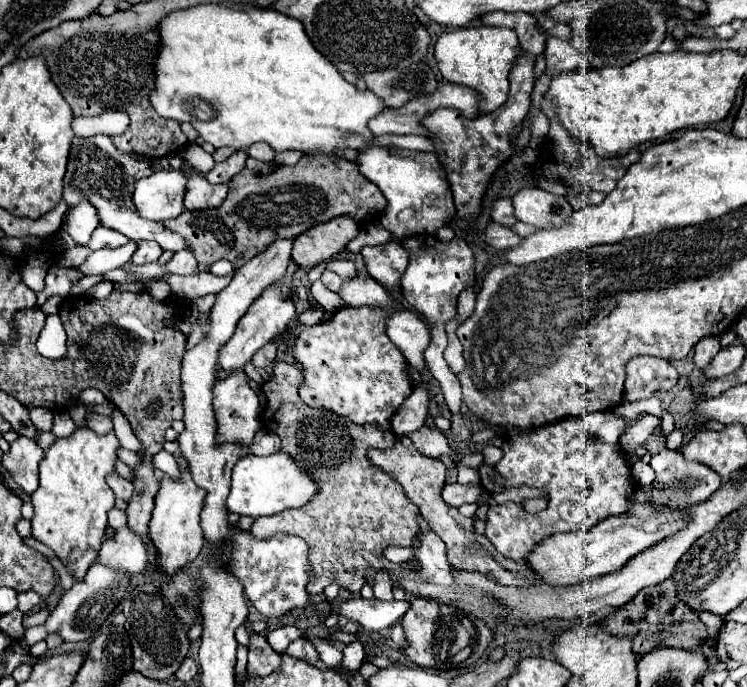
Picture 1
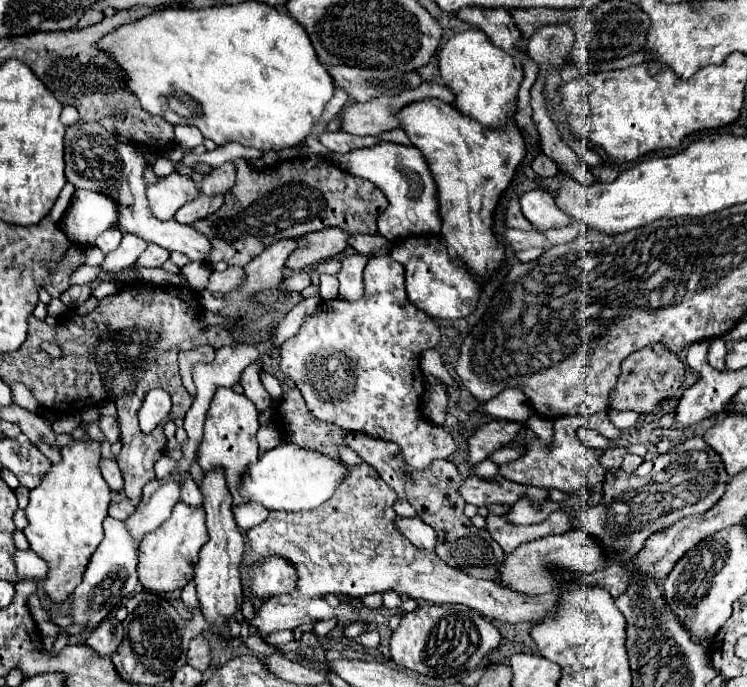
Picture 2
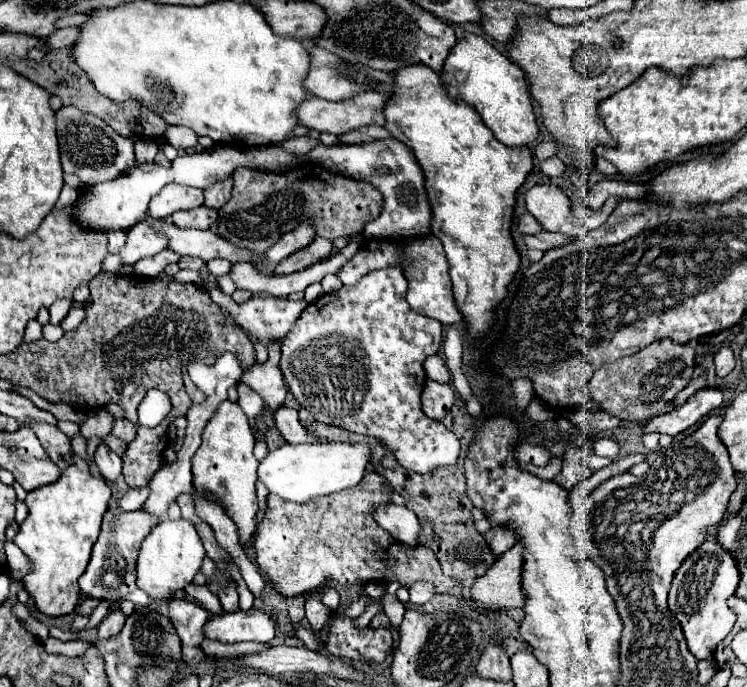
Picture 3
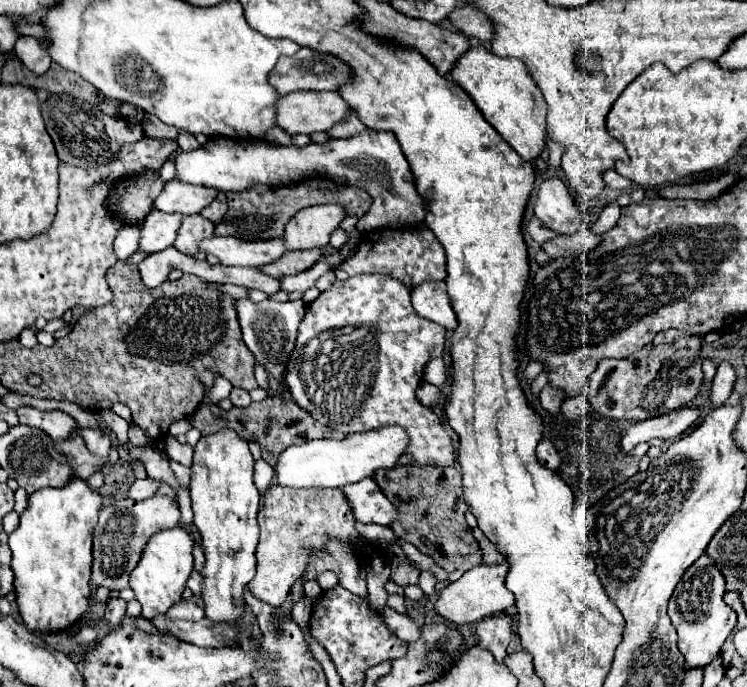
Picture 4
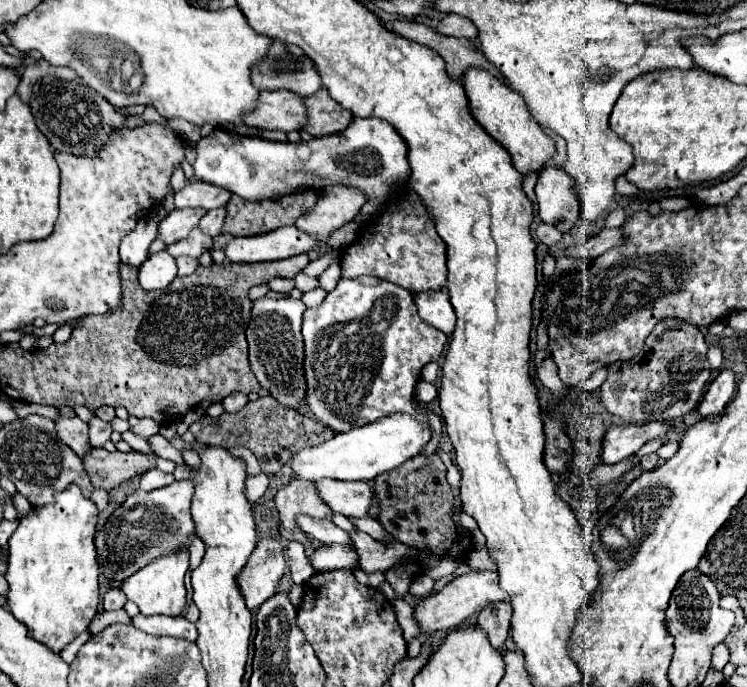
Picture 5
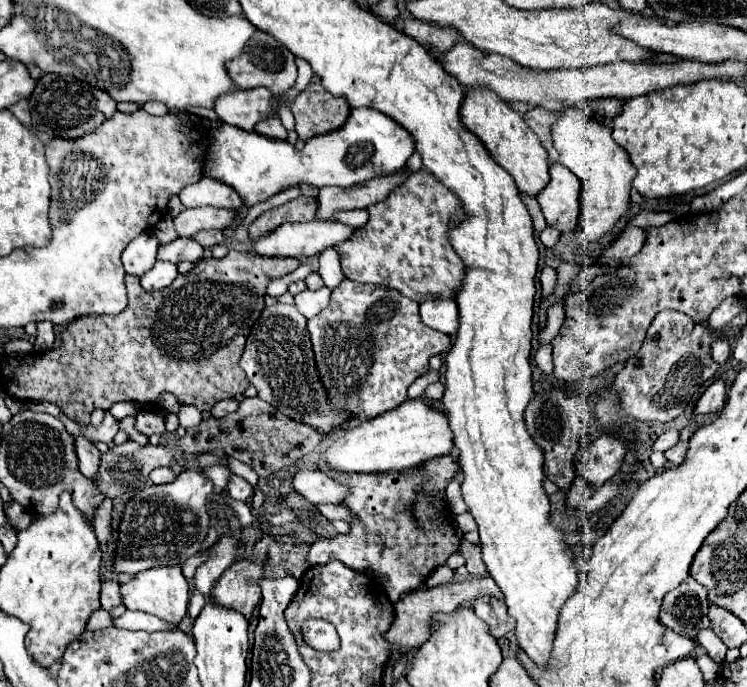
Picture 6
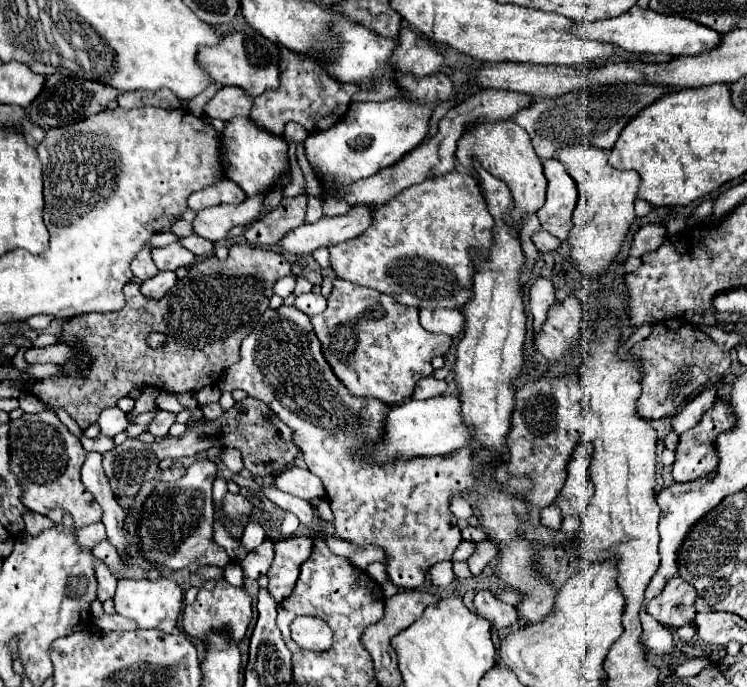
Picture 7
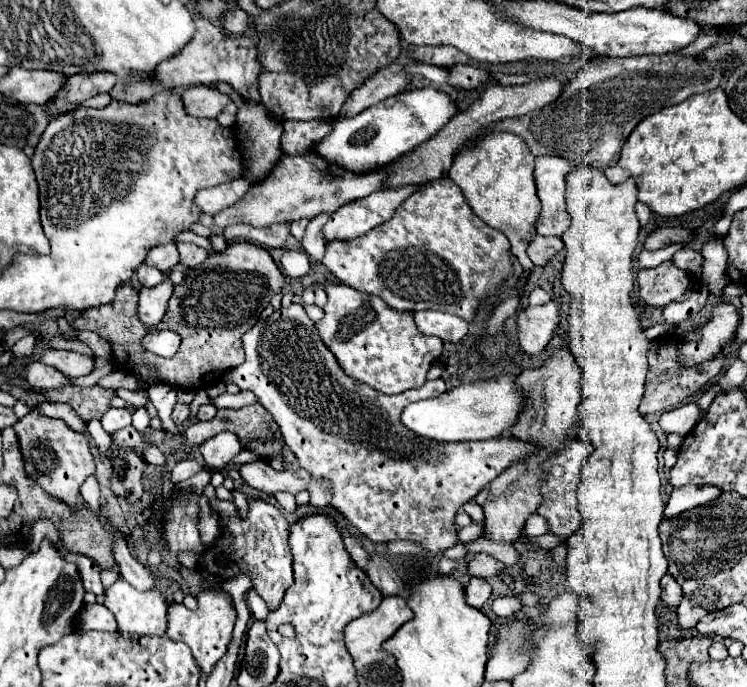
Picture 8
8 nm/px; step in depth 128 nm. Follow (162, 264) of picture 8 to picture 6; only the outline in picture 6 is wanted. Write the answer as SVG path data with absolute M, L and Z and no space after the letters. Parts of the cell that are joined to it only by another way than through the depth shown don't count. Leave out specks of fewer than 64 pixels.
M178 238L170 244L164 244L158 248L158 260L168 260L168 262L198 262L204 256L204 248L196 244L192 238Z

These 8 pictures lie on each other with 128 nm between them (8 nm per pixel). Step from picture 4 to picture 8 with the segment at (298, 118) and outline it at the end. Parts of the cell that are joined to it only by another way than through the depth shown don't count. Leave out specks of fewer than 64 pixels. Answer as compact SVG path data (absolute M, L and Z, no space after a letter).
M192 86L182 94L184 108L194 118L216 118L230 98L212 86Z

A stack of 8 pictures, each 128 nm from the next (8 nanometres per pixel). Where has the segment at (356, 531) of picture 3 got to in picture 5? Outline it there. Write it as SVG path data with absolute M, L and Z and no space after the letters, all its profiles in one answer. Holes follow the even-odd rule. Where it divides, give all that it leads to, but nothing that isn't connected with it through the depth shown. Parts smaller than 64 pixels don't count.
M294 478L290 484L280 488L274 502L280 524L288 530L296 528L296 514L308 514L314 518L332 516L332 510L318 498L314 484L300 478ZM262 536L238 578L238 588L242 588L242 598L250 610L262 606L276 594L284 568L282 544L274 536Z

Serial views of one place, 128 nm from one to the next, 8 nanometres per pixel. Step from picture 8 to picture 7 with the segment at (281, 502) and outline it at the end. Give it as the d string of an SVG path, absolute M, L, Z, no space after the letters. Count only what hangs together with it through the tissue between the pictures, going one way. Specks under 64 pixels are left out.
M289 511L285 512L284 520L280 526L279 532L283 537L291 537L299 527L298 518Z

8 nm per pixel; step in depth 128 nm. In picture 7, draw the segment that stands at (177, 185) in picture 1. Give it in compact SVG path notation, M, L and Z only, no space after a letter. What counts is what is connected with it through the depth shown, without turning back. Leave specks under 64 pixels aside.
M222 180L218 184L212 184L204 190L190 194L188 208L198 212L202 208L210 208L216 204L240 204L244 198L246 198L246 194L242 192L242 188L238 184L234 184L232 180Z

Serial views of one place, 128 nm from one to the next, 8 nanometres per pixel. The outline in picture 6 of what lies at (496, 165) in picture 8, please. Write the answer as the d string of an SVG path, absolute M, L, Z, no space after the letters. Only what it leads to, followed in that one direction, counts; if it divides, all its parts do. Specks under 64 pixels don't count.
M472 88L462 104L460 120L486 146L498 166L502 166L514 178L520 194L536 196L542 192L542 188L546 188L550 182L546 150L542 148L538 136L528 128L524 118L518 112L512 112L508 104L498 98L498 94L488 88Z

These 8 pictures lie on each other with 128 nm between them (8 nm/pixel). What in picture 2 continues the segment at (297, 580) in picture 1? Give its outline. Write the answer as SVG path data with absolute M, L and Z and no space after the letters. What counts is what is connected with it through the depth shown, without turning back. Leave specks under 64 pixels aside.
M268 556L250 568L252 590L258 596L288 594L296 588L296 570L280 556Z

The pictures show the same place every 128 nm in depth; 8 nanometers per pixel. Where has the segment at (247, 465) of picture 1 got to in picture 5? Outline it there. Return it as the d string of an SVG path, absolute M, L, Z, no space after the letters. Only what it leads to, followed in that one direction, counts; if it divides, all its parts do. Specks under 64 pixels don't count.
M396 412L394 416L384 416L374 424L366 424L362 428L354 428L350 432L334 434L328 442L304 448L292 456L292 470L296 476L304 480L320 480L320 478L334 478L334 480L364 480L370 482L378 474L390 472L402 466L406 460L418 456L432 438L432 428L418 424L412 416L402 416Z

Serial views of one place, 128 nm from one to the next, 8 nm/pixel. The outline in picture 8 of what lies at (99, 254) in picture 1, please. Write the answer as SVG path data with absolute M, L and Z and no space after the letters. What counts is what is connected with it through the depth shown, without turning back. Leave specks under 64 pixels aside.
M308 152L302 156L282 156L264 180L250 186L242 200L218 212L214 216L214 224L222 230L238 222L264 228L278 222L294 222L302 218L312 220L320 214L332 214L342 204L360 200L376 190L382 190L382 168L378 172L366 172L366 176L358 176L356 172L346 172L336 164L330 164L316 152Z

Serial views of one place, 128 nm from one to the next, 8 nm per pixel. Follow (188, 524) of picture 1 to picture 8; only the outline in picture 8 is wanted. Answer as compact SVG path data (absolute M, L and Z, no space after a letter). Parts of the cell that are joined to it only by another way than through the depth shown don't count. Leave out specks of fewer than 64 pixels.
M118 578L104 592L104 606L114 614L118 632L166 634L168 602L158 590L138 592L126 580Z

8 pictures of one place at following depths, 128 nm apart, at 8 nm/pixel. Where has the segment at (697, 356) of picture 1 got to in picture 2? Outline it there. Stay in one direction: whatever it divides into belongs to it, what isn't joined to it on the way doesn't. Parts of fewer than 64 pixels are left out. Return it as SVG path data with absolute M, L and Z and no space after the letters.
M722 338L712 340L710 352L708 352L708 362L710 362L716 370L726 370L726 342L724 342Z

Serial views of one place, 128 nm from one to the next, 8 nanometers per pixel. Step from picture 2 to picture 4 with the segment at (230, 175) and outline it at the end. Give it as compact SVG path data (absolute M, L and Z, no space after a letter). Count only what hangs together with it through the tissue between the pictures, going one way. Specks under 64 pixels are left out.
M218 192L218 198L216 198L210 206L206 206L200 214L202 214L206 220L210 220L212 224L218 224L218 222L224 218L226 208L228 208L228 204L226 204L226 194L224 194L224 192Z

